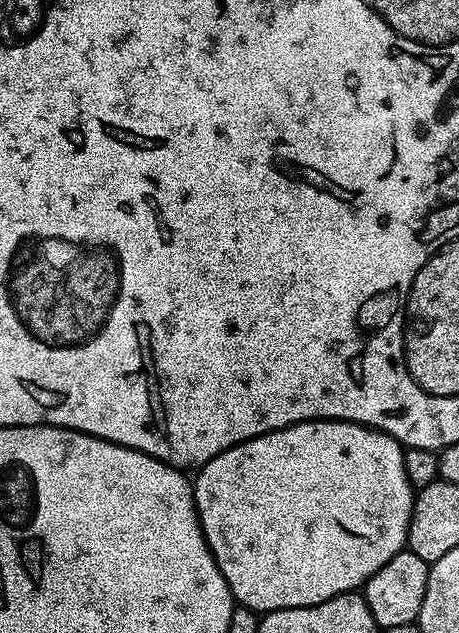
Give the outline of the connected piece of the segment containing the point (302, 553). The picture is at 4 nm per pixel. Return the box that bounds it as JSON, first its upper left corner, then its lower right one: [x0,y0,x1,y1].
[193,421,416,615]

